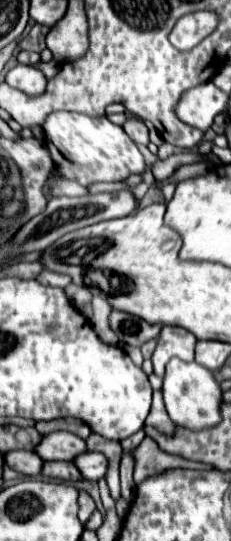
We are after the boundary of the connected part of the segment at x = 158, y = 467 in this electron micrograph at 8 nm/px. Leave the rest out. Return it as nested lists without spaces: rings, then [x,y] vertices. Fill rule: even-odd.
[[[146,436],[142,440],[142,444],[134,450],[134,460],[136,460],[136,468],[134,468],[134,482],[136,484],[144,482],[144,478],[148,478],[148,476],[156,476],[156,474],[162,474],[172,468],[210,469],[210,466],[205,464],[184,460],[180,456],[172,456],[172,454],[162,452],[150,436]]]

